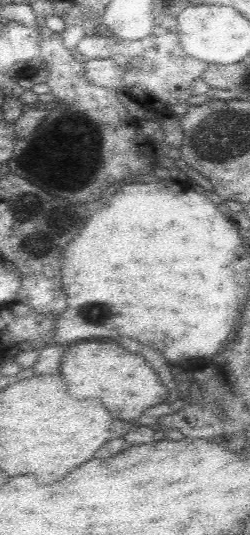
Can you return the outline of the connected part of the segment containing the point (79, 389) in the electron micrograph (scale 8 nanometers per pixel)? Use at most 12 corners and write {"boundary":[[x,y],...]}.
{"boundary":[[116,342],[65,347],[72,396],[132,422],[166,398],[150,364]]}

